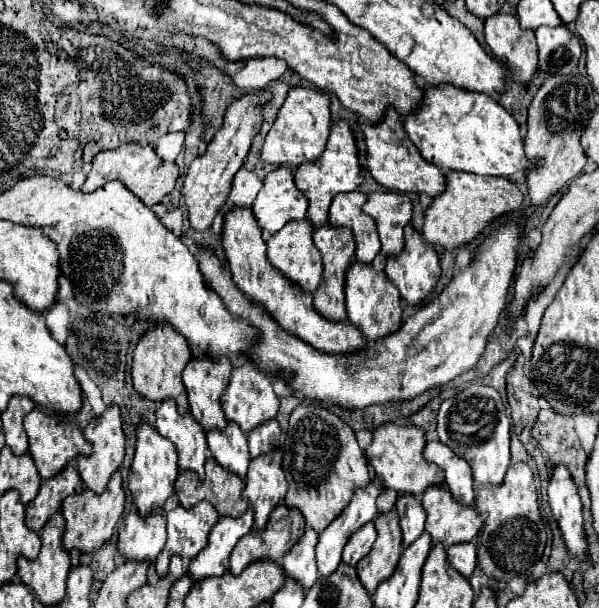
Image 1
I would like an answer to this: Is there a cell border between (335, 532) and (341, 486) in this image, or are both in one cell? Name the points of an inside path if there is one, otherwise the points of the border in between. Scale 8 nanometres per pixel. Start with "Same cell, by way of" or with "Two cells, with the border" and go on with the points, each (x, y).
Two cells, with the border (319, 534), (348, 506), (354, 489), (368, 485), (371, 479)

